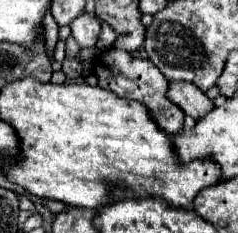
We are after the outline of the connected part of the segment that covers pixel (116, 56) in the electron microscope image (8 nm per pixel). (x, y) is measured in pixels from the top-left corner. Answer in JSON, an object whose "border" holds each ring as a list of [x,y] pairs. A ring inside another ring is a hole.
{"border":[[[112,47],[112,49],[104,49],[98,57],[94,57],[92,73],[98,77],[98,85],[102,89],[110,89],[118,97],[134,99],[134,101],[146,105],[150,117],[158,123],[158,127],[162,127],[162,131],[166,131],[166,135],[176,135],[182,131],[184,113],[180,107],[176,107],[174,103],[168,101],[168,97],[166,97],[168,81],[158,71],[158,67],[154,63],[150,63],[148,59],[140,59],[140,57],[134,57],[122,49]],[[112,69],[114,69],[114,73],[112,73]]]}

